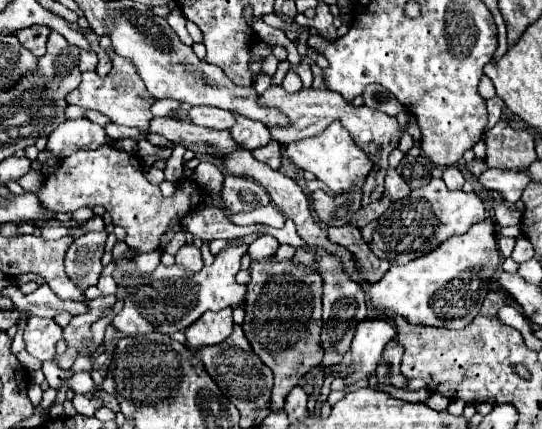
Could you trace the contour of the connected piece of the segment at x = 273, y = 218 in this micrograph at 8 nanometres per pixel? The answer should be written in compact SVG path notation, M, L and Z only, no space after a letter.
M270 203L264 209L252 209L252 211L242 211L242 213L232 213L228 207L222 207L224 215L234 223L234 225L270 225L270 227L284 227L286 217Z

